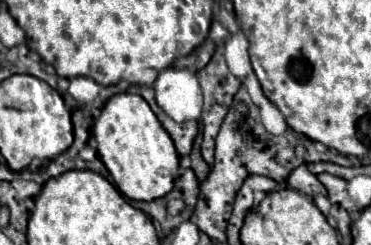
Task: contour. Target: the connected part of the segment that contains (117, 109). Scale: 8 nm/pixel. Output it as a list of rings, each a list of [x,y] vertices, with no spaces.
[[[138,94],[112,96],[102,114],[94,122],[92,134],[98,144],[98,156],[108,168],[116,188],[130,200],[156,200],[166,196],[178,174],[178,152],[162,124],[150,110],[148,102]]]

